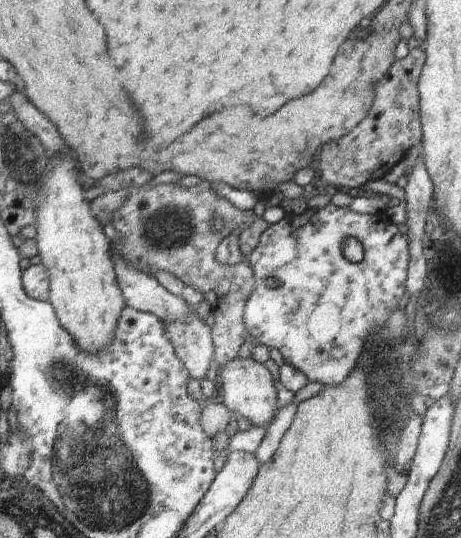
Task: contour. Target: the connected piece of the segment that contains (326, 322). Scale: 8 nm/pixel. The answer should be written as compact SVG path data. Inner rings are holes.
M332 203L318 209L308 208L298 213L298 217L285 214L281 220L270 224L261 234L257 247L247 256L255 286L244 305L246 331L260 344L278 349L286 364L294 366L308 383L342 383L356 367L370 333L386 324L388 315L398 309L404 297L410 250L404 234L387 214L387 211L360 214ZM350 237L362 244L364 255L360 262L350 262L342 253L344 241ZM268 278L279 281L279 285L268 287Z

